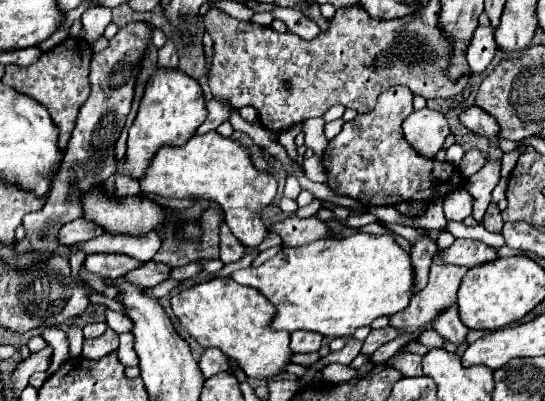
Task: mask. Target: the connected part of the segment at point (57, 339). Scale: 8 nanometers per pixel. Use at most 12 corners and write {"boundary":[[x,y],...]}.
{"boundary":[[48,327],[42,337],[56,351],[56,365],[68,359],[66,333]]}

